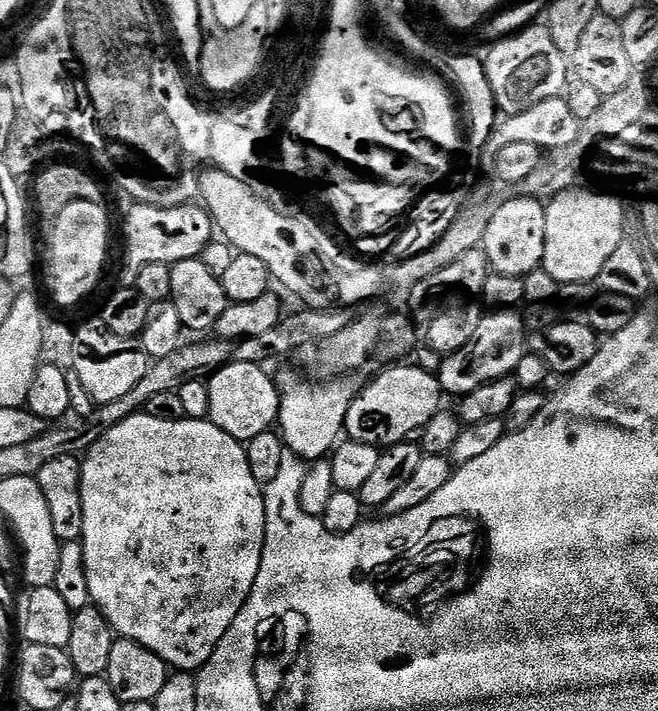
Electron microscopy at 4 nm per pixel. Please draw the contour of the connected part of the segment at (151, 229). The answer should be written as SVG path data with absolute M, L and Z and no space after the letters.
M133 203L124 220L124 240L128 243L128 264L137 270L147 263L168 265L195 260L214 239L214 225L208 209L195 203L177 208L159 208Z

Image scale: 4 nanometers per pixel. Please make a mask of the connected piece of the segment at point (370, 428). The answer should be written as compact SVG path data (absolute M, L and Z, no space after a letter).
M412 362L388 368L357 391L346 414L344 432L349 440L357 440L381 450L392 448L395 444L405 443L410 434L424 429L426 422L441 411L440 396L442 389L437 373L422 370Z

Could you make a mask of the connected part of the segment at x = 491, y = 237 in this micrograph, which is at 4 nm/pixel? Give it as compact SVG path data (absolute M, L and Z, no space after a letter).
M518 197L499 207L490 218L490 226L484 235L483 249L492 272L525 276L541 267L546 250L545 205L534 197Z

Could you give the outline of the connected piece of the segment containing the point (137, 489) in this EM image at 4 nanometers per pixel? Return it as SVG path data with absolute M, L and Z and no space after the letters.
M137 414L118 422L94 446L83 453L82 463L82 514L84 515L84 561L86 578L90 582L92 604L108 619L117 637L133 640L146 650L154 650L158 658L167 662L169 669L189 674L195 673L214 654L218 642L230 630L234 618L242 610L254 578L258 578L258 566L262 566L262 550L266 538L266 510L262 485L250 474L247 447L241 441L230 438L226 430L214 426L211 420L183 419L178 422L162 422L162 418L150 418Z

